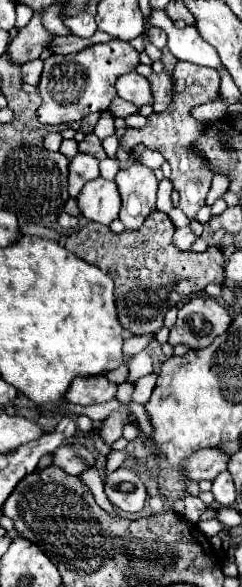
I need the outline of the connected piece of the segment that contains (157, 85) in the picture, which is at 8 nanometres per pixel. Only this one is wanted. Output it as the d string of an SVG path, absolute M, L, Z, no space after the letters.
M159 73L159 75L149 75L147 81L151 83L151 91L153 91L153 113L161 113L163 109L169 107L171 99L173 99L173 77L167 73Z

